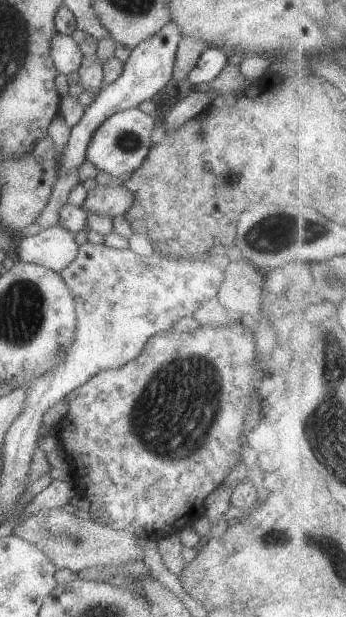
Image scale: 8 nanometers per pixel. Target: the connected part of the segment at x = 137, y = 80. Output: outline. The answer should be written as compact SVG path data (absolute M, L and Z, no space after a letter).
M169 21L155 35L138 43L123 62L122 72L110 83L101 87L95 100L86 107L82 118L70 129L65 147L58 155L59 176L66 176L75 172L83 163L84 153L90 140L90 135L97 126L115 112L135 108L138 103L147 101L161 91L169 79L172 78L172 67L177 44L181 39L176 25Z

